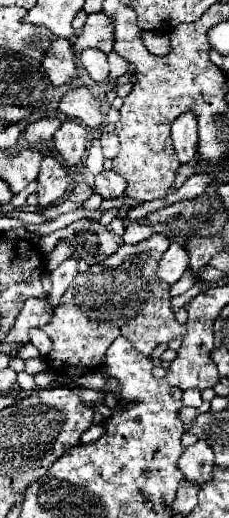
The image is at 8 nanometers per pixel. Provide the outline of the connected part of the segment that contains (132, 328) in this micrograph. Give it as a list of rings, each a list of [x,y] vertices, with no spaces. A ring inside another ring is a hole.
[[[154,233],[136,245],[120,245],[104,263],[92,265],[86,273],[76,275],[72,285],[54,309],[52,321],[44,325],[54,347],[48,363],[54,371],[80,377],[88,369],[96,369],[104,361],[104,353],[116,337],[126,337],[142,355],[150,355],[158,343],[182,339],[186,325],[174,319],[170,307],[170,285],[156,277],[156,267],[170,241],[162,233]]]

